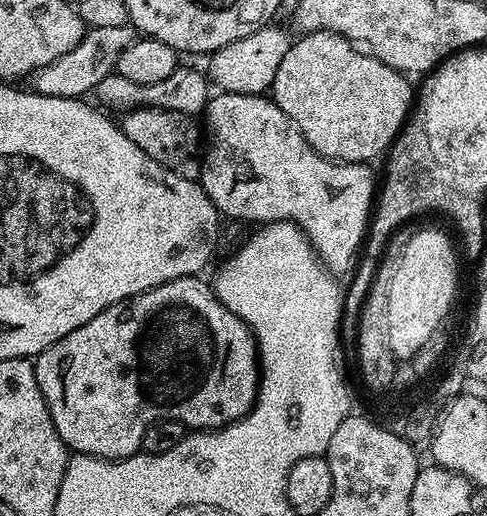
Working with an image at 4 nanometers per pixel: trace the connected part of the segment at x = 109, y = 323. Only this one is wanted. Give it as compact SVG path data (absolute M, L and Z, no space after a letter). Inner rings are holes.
M188 275L179 277L175 281L167 281L155 289L147 289L143 293L133 295L129 299L119 301L99 317L91 317L87 325L79 325L67 337L55 341L46 351L42 351L36 356L33 368L35 377L39 381L39 389L47 401L47 409L59 437L64 441L66 448L70 452L78 455L93 455L97 459L126 459L128 455L135 455L141 451L143 433L152 423L158 420L170 419L176 423L183 424L187 429L193 431L211 431L218 427L226 427L227 424L242 419L253 408L257 402L257 388L259 386L259 352L257 350L257 338L253 336L253 328L235 317L223 301L213 292L212 286L208 282L204 283L204 278Z

